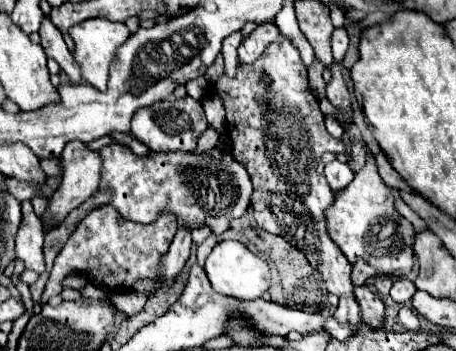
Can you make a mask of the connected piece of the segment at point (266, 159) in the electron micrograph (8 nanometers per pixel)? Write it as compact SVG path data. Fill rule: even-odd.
M280 34L278 40L271 43L253 65L239 65L235 77L223 73L215 81L213 93L223 99L227 111L227 135L229 135L231 153L245 165L251 177L253 183L251 207L255 211L257 225L273 235L281 235L299 251L303 251L307 261L323 275L329 293L335 293L339 297L339 305L335 311L335 317L339 321L363 321L359 305L353 297L351 263L343 257L341 249L327 237L325 231L323 211L327 209L327 205L331 205L333 191L327 183L323 183L323 177L317 175L315 171L315 165L319 163L325 151L347 153L347 149L341 139L331 137L325 129L323 113L319 111L317 97L309 89L307 67L303 65L299 51L293 47L291 41ZM267 139L273 141L275 145L273 149L267 149Z

